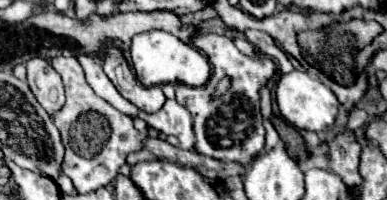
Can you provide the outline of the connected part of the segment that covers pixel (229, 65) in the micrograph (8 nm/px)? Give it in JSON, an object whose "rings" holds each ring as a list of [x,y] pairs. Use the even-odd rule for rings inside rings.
{"rings":[[[202,33],[194,37],[192,45],[202,49],[212,65],[212,73],[206,85],[202,87],[188,87],[182,83],[174,85],[176,101],[190,111],[194,121],[194,135],[196,135],[194,149],[218,161],[234,161],[246,165],[254,161],[254,157],[264,149],[264,125],[262,125],[258,91],[264,83],[268,83],[276,75],[276,65],[272,59],[264,57],[262,53],[258,59],[242,55],[232,43],[232,39],[214,33]],[[224,75],[232,77],[230,91],[222,99],[212,101],[214,87]]]}

